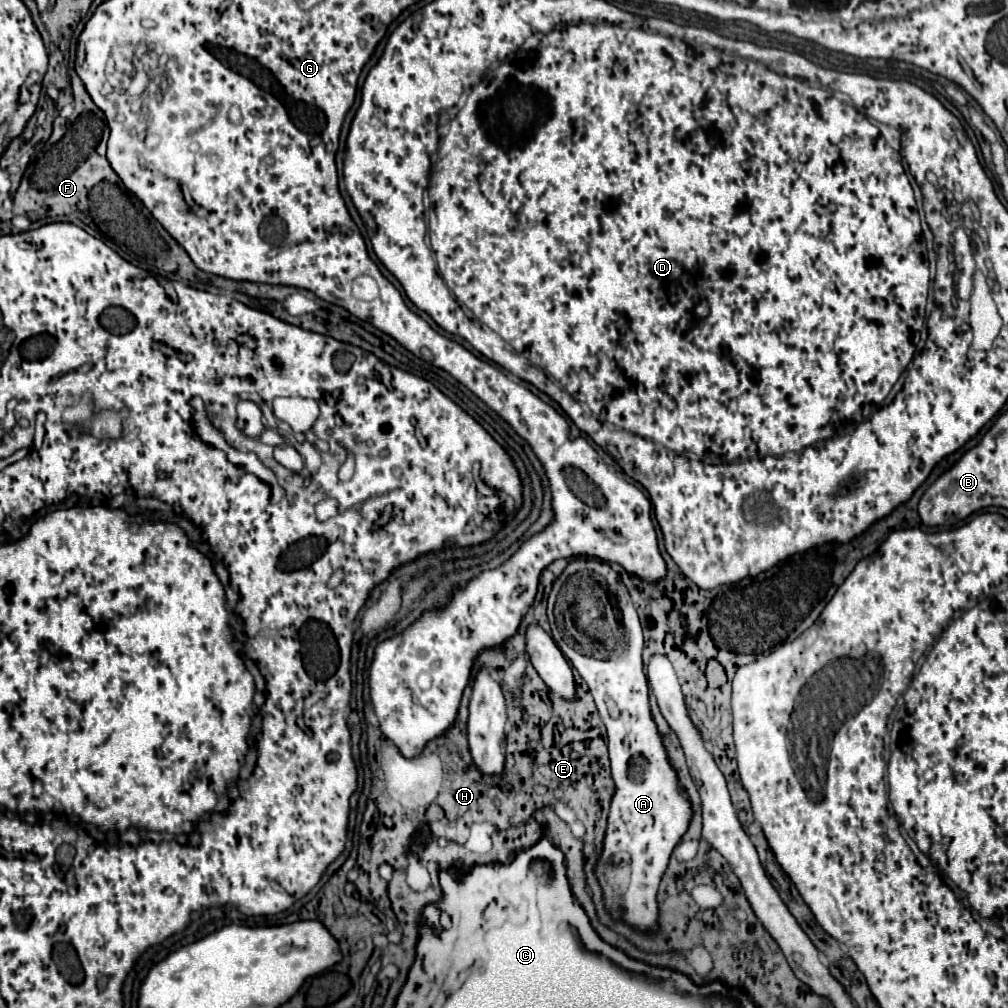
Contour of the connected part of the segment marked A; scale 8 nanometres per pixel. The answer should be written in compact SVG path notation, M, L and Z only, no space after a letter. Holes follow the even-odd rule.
M588 557L572 558L553 584L547 599L546 613L554 641L566 656L566 660L578 670L582 680L588 684L590 694L594 696L594 702L598 706L600 718L608 730L608 748L610 748L612 778L616 782L616 792L608 816L604 852L596 866L596 874L604 890L606 908L616 920L620 918L640 930L656 930L658 884L668 866L674 846L680 842L690 824L692 808L688 798L678 788L676 772L668 764L660 734L650 714L648 678L644 674L644 664L642 664L642 648L644 648L642 626L626 586L618 582L618 574L608 563ZM583 570L594 571L604 576L609 591L615 593L618 598L621 621L626 630L626 650L622 656L612 656L610 660L588 658L578 654L562 640L555 624L555 602L567 578Z

